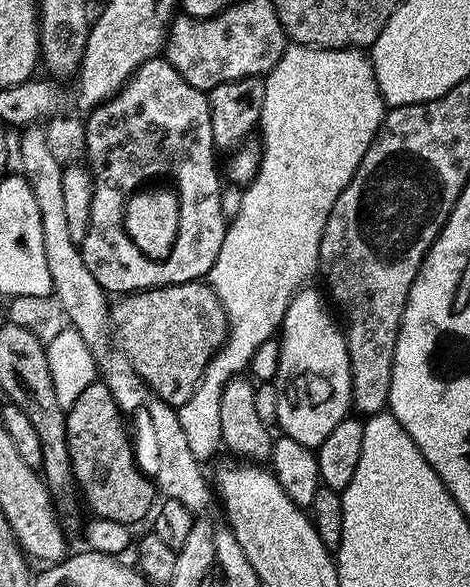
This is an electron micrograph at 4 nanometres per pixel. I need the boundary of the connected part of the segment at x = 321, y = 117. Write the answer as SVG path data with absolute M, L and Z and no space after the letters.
M289 43L285 47L282 58L278 58L278 62L271 65L267 69L268 76L263 77L264 82L264 101L262 102L262 114L258 125L259 135L264 135L263 147L268 148L304 148L304 164L308 167L308 173L304 176L304 185L300 188L300 193L296 193L288 184L280 184L284 180L284 176L280 172L272 172L268 176L268 184L263 184L263 179L257 178L247 187L243 189L244 196L240 200L240 213L236 217L231 217L228 225L228 233L224 235L222 242L222 250L218 250L218 258L214 262L210 273L210 283L218 298L221 300L222 306L225 308L225 314L228 315L228 338L223 347L213 356L208 364L208 368L204 372L199 384L196 387L196 392L189 398L184 405L178 408L180 421L182 422L182 430L186 430L186 442L190 442L190 450L194 450L194 458L201 462L207 462L216 452L216 447L221 447L222 441L220 438L220 423L218 422L218 406L220 399L224 393L224 386L232 379L233 376L243 373L244 367L251 362L256 356L256 351L267 342L268 339L275 337L281 331L281 324L287 307L290 306L291 300L296 292L305 287L308 275L313 271L317 271L320 263L320 239L324 233L326 226L326 218L330 214L330 210L334 206L334 202L338 198L338 194L342 194L344 187L350 182L350 178L358 170L358 166L362 162L362 158L366 154L366 150L371 146L373 140L376 139L376 132L380 128L380 123L384 121L386 115L386 105L384 99L380 96L378 90L378 82L376 75L372 69L371 59L363 51L353 50L351 48L342 49L324 49L308 47L306 45Z

